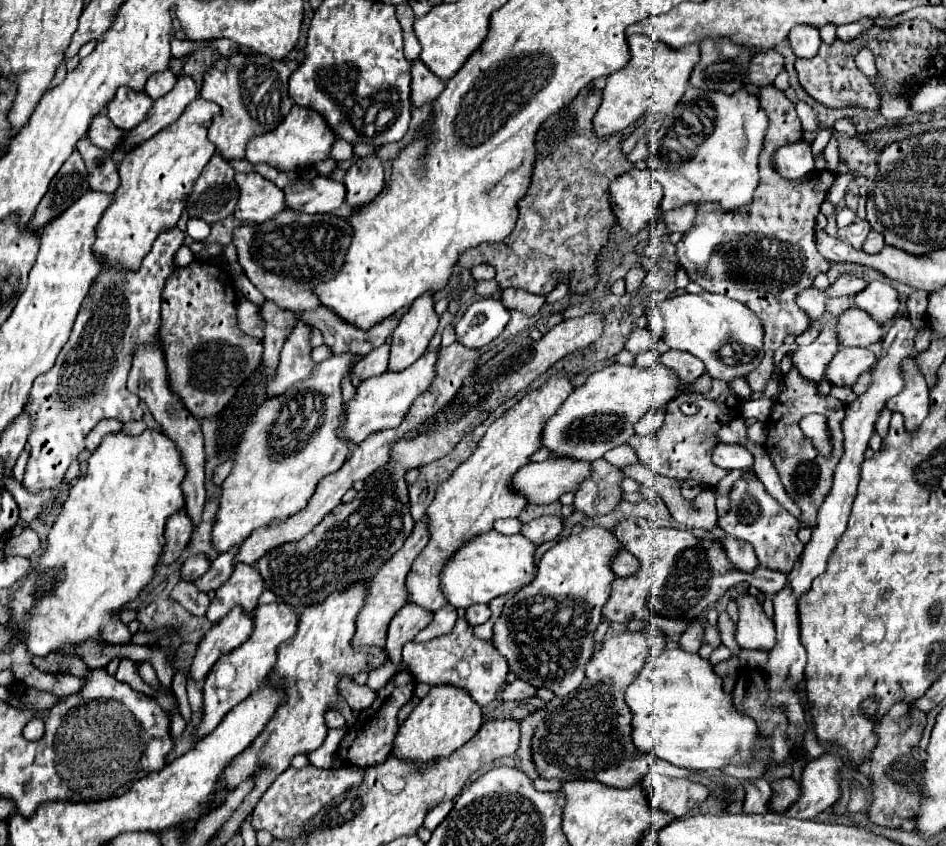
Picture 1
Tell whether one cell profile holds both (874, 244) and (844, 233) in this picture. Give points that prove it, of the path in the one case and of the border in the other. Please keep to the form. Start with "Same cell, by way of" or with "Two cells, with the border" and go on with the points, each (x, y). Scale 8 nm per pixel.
Two cells, with the border (863, 249), (863, 244), (865, 243), (867, 236), (872, 231)

